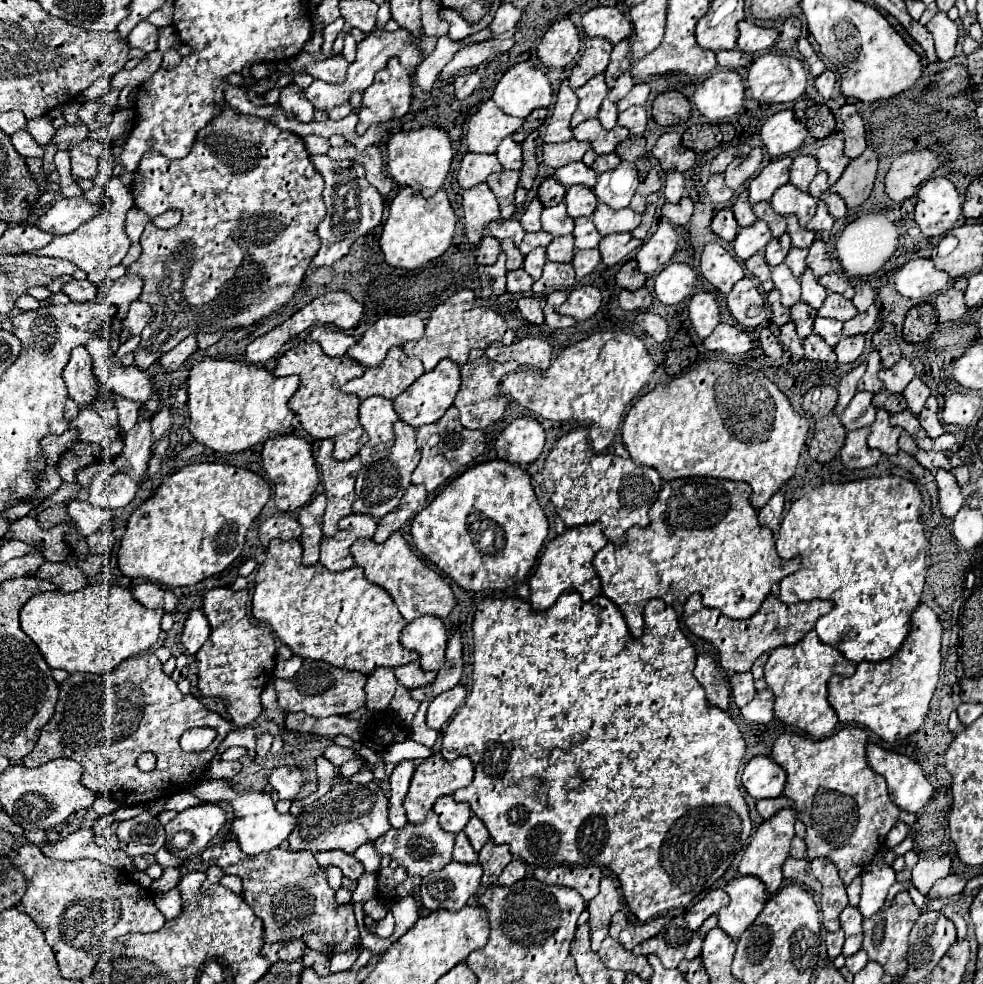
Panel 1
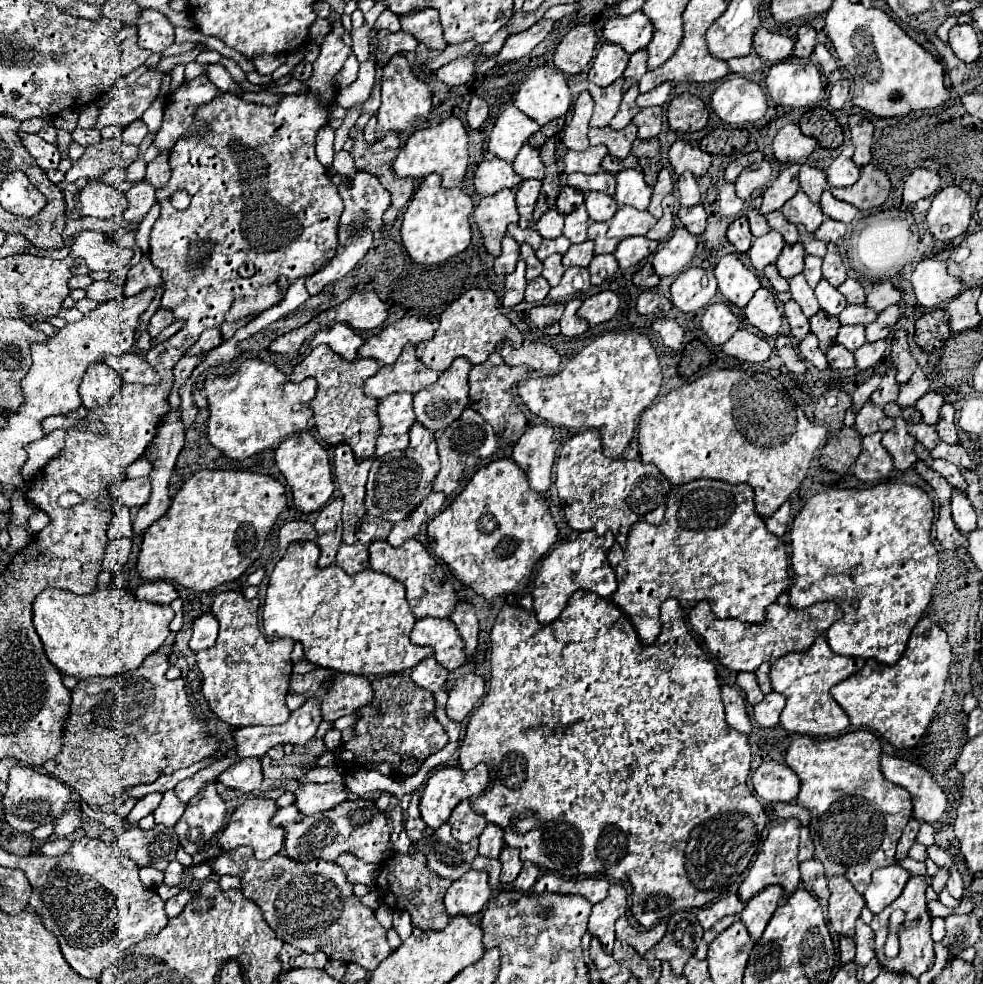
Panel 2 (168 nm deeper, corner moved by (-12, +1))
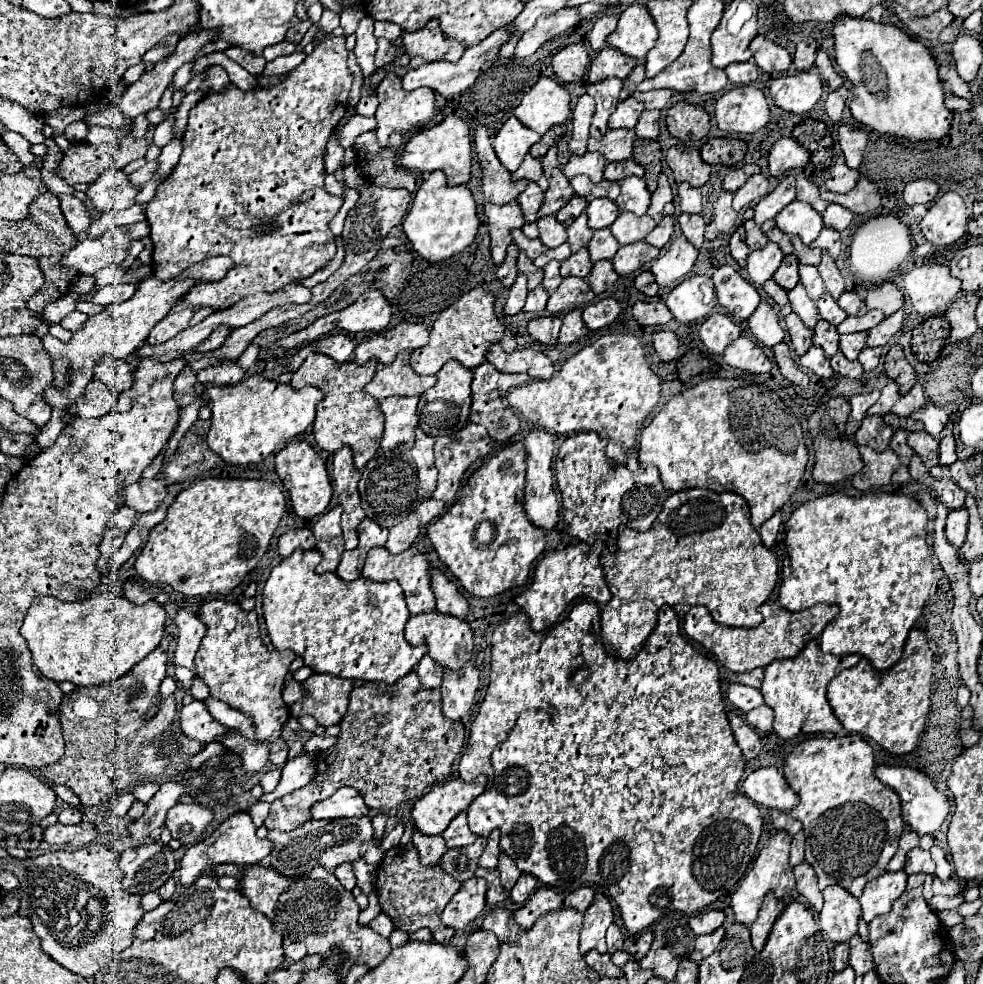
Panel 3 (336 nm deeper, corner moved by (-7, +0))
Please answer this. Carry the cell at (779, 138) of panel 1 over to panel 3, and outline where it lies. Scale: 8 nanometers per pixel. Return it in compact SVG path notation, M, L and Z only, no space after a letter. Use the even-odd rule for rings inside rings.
M779 138L769 150L769 174L781 176L791 168L803 168L809 152L795 138Z

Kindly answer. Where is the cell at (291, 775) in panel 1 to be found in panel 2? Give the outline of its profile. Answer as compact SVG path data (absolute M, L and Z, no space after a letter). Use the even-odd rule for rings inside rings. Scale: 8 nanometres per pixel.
M306 783L298 785L296 789L296 807L304 815L316 815L320 811L328 811L330 807L338 807L340 803L348 801L346 783Z

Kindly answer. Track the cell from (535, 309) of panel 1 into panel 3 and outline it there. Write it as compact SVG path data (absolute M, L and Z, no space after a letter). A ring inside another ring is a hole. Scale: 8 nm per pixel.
M541 316L529 320L527 324L529 334L543 344L555 344L559 328L561 328L561 316Z

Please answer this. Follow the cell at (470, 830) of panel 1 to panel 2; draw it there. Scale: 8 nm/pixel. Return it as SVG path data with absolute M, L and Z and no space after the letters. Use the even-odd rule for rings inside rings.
M488 823L484 833L478 837L478 841L480 841L480 855L492 857L492 859L500 857L504 841L502 841L502 829L498 825Z

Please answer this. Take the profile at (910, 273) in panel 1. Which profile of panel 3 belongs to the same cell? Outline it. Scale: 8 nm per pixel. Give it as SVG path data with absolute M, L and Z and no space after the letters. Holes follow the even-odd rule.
M925 264L905 276L905 292L913 308L923 316L943 314L959 296L961 282L943 264Z

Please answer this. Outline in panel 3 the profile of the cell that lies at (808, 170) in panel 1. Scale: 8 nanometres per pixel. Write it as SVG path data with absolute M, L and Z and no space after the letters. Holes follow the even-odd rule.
M797 174L797 200L811 204L819 214L827 208L827 202L821 200L819 188L805 178L805 174Z

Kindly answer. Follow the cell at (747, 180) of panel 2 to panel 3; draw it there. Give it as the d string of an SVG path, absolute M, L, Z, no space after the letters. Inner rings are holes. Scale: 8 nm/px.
M753 174L747 178L747 182L733 192L733 210L741 212L749 206L753 206L757 200L761 200L767 194L767 178L763 174Z

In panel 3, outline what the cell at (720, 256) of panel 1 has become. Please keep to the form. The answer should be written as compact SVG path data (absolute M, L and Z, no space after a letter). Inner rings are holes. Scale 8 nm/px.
M719 266L713 274L713 284L717 302L739 320L747 320L761 300L755 286L731 266Z

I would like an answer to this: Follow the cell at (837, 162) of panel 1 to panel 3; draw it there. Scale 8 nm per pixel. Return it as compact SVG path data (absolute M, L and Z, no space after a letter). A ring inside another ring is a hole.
M837 156L837 160L835 160L835 164L833 164L833 168L831 168L831 174L829 174L829 178L825 180L825 188L827 190L831 190L831 192L837 192L837 194L845 194L845 192L849 192L855 184L857 184L857 180L859 180L859 170L851 170L847 164L845 164L845 160L843 160L843 156Z

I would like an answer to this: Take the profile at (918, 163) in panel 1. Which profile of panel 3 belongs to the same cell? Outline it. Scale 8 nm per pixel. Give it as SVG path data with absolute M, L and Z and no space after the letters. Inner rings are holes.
M919 178L919 180L909 182L905 186L905 190L903 190L903 200L909 206L933 202L935 196L937 196L937 184L933 180L925 180L925 178Z

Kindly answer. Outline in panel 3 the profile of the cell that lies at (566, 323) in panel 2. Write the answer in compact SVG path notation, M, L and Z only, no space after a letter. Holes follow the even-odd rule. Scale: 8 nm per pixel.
M575 308L575 310L571 310L571 312L567 312L563 316L563 326L559 330L557 342L569 344L569 342L575 342L577 338L581 338L585 334L587 334L587 326L585 326L585 322L581 318L581 310Z

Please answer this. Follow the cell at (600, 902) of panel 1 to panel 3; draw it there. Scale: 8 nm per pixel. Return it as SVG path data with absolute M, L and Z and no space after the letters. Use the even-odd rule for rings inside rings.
M597 892L591 908L585 912L585 922L581 928L581 954L587 954L589 950L599 950L601 954L607 952L605 932L613 920L615 914L609 898Z

